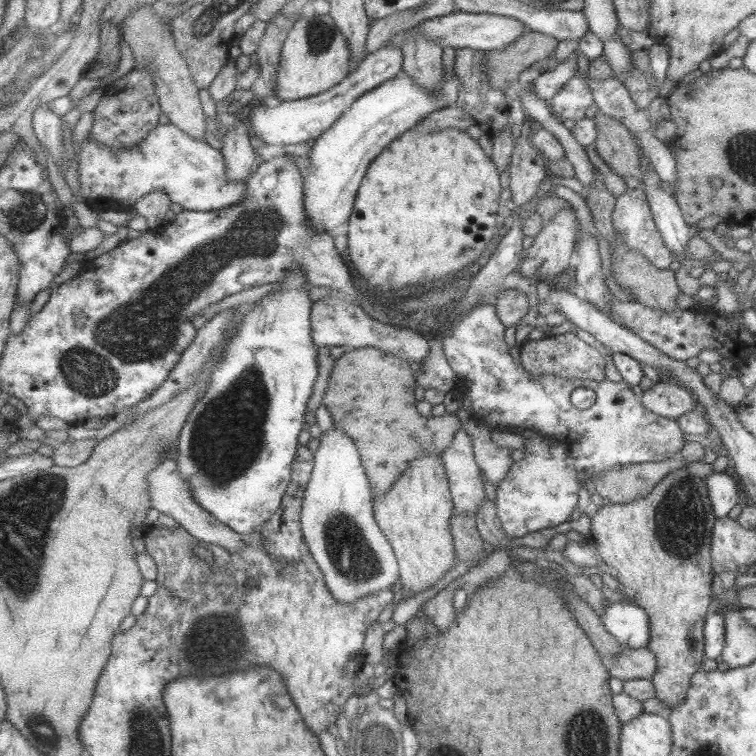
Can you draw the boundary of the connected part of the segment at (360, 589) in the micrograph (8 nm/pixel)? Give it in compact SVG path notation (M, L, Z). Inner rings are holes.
M334 427L322 436L320 447L315 452L314 471L302 508L305 546L324 571L329 590L341 604L353 604L374 592L391 590L400 580L400 562L392 542L389 542L387 534L377 522L372 485L360 458L361 453L355 440L341 431L341 428Z

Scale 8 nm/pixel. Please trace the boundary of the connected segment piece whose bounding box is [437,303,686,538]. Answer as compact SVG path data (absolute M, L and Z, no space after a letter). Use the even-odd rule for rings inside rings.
M479 304L465 313L457 314L457 317L449 317L449 319L443 319L444 313L441 312L440 316L437 318L439 323L438 334L443 332L443 345L445 352L446 362L450 365L450 368L455 373L458 378L456 382L457 386L454 390L455 395L457 396L466 396L471 404L471 412L473 419L483 424L483 427L489 430L502 430L503 432L514 433L515 435L522 436L525 438L525 446L523 446L524 456L523 458L513 461L507 474L503 477L503 480L496 485L496 499L494 505L496 506L496 515L501 523L501 528L505 531L505 534L509 538L519 538L520 536L525 536L530 532L535 532L536 530L541 530L542 528L553 527L561 522L566 522L569 520L569 515L573 510L576 510L576 500L577 492L579 488L582 487L582 484L585 484L587 487L591 487L592 481L600 472L607 470L610 466L623 466L629 464L635 464L639 462L651 462L651 461L660 461L661 459L669 459L673 457L678 457L679 451L686 444L685 433L683 433L677 422L672 418L665 418L647 410L641 403L640 398L637 397L631 391L630 386L623 380L618 382L613 382L611 380L600 380L600 381L590 381L590 380L569 380L565 378L557 378L557 376L529 376L523 370L523 366L520 363L516 363L513 358L508 354L509 346L505 343L504 340L504 324L500 322L499 316L496 314L496 308L493 304ZM585 387L590 388L595 393L595 400L593 405L589 406L588 409L576 409L569 402L569 394L574 388Z

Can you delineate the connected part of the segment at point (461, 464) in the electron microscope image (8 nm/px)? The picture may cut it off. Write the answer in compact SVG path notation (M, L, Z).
M460 429L452 444L442 452L454 514L471 514L486 500L480 467L474 458L473 440Z

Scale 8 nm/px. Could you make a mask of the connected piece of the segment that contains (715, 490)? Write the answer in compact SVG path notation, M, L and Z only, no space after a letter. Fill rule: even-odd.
M731 471L711 473L704 476L708 497L716 518L726 516L732 506L737 505L737 486Z

